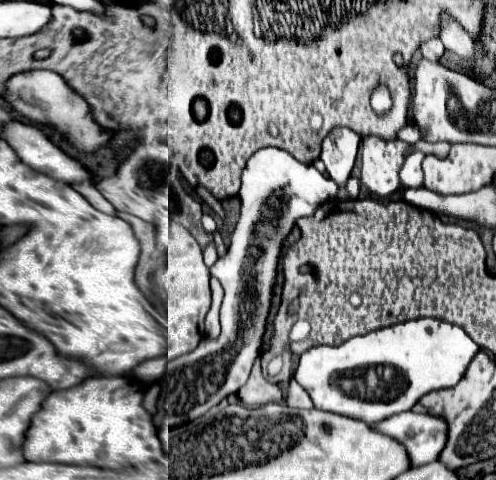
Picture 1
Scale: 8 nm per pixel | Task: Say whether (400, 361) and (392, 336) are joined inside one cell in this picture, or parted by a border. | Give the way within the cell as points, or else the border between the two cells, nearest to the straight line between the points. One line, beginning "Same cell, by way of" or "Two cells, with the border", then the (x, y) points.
Same cell, by way of (395, 349)

